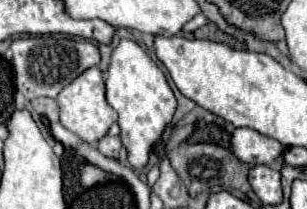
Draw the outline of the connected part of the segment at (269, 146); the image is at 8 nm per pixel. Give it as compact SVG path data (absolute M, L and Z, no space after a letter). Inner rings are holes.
M236 128L232 130L232 152L246 164L272 164L284 146L252 128Z

